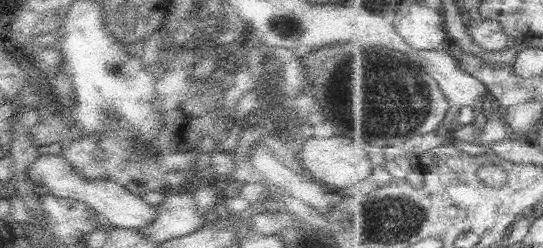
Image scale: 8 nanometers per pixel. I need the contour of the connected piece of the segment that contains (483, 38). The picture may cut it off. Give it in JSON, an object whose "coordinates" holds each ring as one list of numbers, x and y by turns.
{"coordinates":[[486,18,484,21,468,19,467,35,488,52,499,52,512,45,512,39,505,27,498,21]]}

